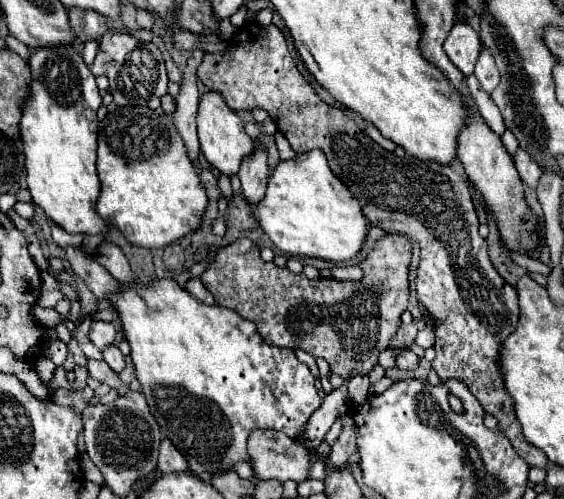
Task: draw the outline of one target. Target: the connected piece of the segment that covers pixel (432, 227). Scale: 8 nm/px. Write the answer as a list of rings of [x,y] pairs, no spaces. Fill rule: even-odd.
[[[245,22],[241,28],[237,28],[233,40],[227,44],[223,52],[205,54],[201,66],[199,66],[199,80],[209,88],[223,94],[225,102],[233,110],[253,110],[263,108],[271,114],[277,128],[285,134],[291,148],[295,152],[309,152],[313,148],[323,150],[323,154],[329,160],[329,166],[333,174],[349,188],[353,194],[357,194],[357,200],[361,202],[361,210],[365,218],[379,226],[385,232],[405,232],[421,246],[421,262],[417,270],[417,296],[419,302],[427,308],[427,312],[437,320],[435,322],[435,350],[437,356],[433,360],[433,370],[439,374],[439,378],[457,378],[467,384],[471,394],[479,400],[483,410],[499,420],[499,430],[511,440],[517,454],[533,468],[547,468],[545,454],[531,446],[517,424],[513,402],[509,394],[503,388],[499,368],[497,368],[497,354],[505,338],[515,330],[519,320],[519,306],[517,306],[517,290],[507,284],[499,272],[493,268],[487,256],[487,244],[479,236],[477,226],[477,212],[471,202],[471,194],[467,188],[467,180],[463,174],[457,174],[453,168],[445,164],[437,164],[433,160],[421,162],[415,156],[393,156],[385,152],[377,142],[373,142],[351,118],[345,116],[345,112],[327,106],[317,92],[311,88],[311,84],[301,76],[297,70],[283,34],[275,24],[261,26],[257,22]],[[381,200],[397,200],[397,204],[387,204]]]

